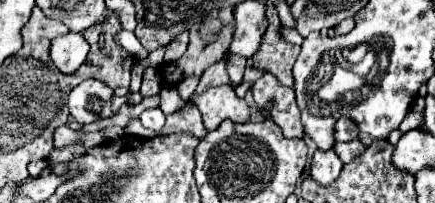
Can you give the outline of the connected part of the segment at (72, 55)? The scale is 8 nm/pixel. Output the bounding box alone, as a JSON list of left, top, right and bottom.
[50,32,90,72]

